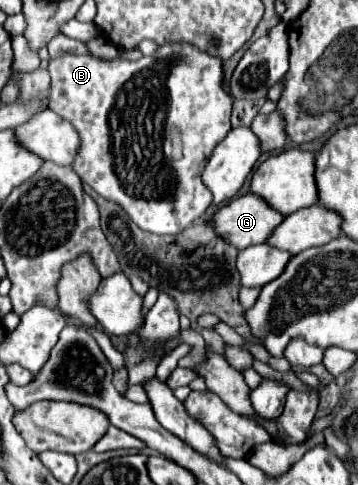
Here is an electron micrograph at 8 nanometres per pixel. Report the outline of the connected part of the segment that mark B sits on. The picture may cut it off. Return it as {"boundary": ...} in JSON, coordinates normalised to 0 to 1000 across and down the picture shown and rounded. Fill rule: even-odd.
{"boundary":[[[466,89],[466,93],[450,93],[439,101],[433,113],[422,118],[394,118],[388,126],[344,126],[344,122],[321,122],[321,126],[293,126],[293,122],[277,122],[277,118],[260,118],[260,113],[165,113],[154,122],[137,126],[137,138],[131,138],[137,155],[142,155],[142,204],[137,204],[137,225],[154,229],[159,237],[170,237],[176,245],[187,245],[193,254],[204,254],[204,262],[215,266],[221,282],[226,282],[226,303],[221,303],[221,315],[209,324],[209,336],[204,336],[204,348],[209,357],[226,365],[226,373],[249,377],[277,402],[288,402],[293,410],[310,410],[321,419],[332,419],[349,439],[405,476],[416,480],[433,480],[433,485],[489,485],[489,480],[506,480],[522,464],[534,464],[545,452],[556,452],[573,431],[589,423],[589,394],[578,394],[578,386],[567,381],[561,373],[561,357],[567,357],[567,344],[573,344],[573,332],[584,328],[595,303],[640,274],[645,266],[645,254],[640,254],[640,241],[645,241],[645,200],[634,196],[634,188],[623,184],[623,142],[617,142],[617,122],[606,118],[589,118],[567,105],[556,105],[550,97],[539,93],[517,93],[517,89]],[[483,270],[494,274],[494,287],[489,295],[500,291],[500,303],[489,307],[483,299]]]}

